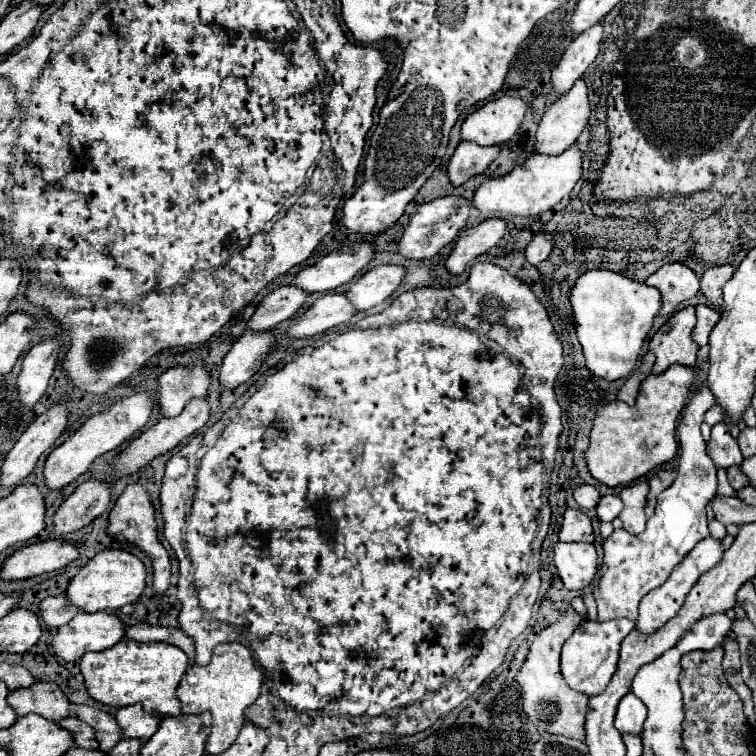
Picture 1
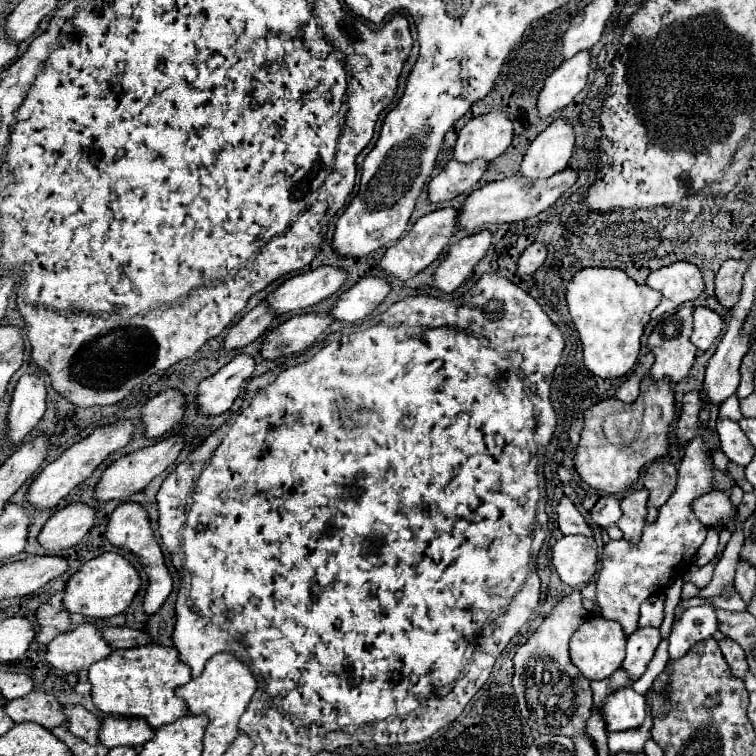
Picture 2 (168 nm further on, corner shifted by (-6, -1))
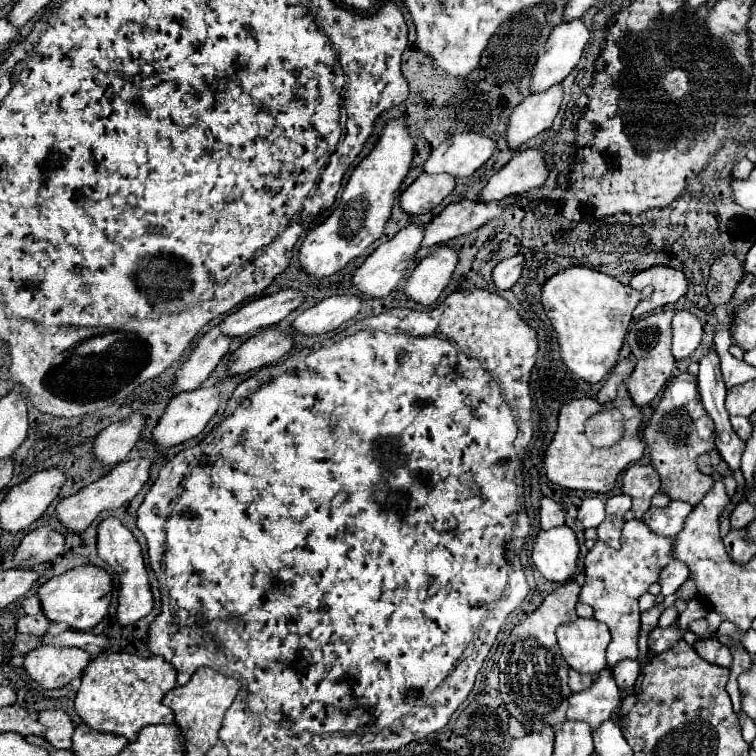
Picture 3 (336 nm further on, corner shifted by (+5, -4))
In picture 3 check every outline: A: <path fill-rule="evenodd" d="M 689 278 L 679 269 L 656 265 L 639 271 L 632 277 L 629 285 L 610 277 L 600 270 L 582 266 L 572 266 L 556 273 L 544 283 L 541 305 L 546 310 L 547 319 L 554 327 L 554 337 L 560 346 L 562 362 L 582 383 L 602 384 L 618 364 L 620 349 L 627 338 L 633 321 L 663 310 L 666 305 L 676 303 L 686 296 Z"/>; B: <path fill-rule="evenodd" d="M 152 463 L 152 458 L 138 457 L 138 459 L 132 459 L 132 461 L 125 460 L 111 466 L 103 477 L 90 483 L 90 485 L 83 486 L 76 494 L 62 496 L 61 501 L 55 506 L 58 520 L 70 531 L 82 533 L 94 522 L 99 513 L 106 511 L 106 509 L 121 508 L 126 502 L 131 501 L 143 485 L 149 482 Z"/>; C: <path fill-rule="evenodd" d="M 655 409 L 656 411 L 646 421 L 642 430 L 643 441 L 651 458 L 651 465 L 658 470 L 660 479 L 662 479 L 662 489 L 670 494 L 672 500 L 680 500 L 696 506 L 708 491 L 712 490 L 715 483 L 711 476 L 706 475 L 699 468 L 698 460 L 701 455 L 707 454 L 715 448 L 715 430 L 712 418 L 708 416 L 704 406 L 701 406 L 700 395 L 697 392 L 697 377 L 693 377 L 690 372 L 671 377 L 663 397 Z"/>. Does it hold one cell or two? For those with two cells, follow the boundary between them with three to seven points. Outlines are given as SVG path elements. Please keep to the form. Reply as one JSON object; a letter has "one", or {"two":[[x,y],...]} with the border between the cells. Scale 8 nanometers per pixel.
{"A":{"two":[[628,285],[631,285],[642,296],[632,312],[634,320]]},"B":"one","C":"one"}

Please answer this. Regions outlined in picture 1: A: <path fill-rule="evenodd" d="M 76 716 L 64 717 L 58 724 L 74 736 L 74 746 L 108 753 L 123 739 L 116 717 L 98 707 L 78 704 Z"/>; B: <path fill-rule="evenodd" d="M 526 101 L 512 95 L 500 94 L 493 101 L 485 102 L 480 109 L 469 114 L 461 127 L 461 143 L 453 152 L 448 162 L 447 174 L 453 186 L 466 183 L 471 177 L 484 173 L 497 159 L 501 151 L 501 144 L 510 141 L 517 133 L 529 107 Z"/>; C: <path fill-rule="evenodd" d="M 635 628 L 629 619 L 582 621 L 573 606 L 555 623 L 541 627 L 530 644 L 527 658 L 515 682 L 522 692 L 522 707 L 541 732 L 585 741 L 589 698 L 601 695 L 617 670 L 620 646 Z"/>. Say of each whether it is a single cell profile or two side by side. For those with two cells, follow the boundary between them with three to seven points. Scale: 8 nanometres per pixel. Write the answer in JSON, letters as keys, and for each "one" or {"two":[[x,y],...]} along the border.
{"A":{"two":[[76,716],[92,728],[98,748]]},"B":{"two":[[462,140],[474,141],[481,145],[500,146]]},"C":{"two":[[582,621],[562,645],[559,654],[559,672],[563,680],[574,690],[589,697]]}}

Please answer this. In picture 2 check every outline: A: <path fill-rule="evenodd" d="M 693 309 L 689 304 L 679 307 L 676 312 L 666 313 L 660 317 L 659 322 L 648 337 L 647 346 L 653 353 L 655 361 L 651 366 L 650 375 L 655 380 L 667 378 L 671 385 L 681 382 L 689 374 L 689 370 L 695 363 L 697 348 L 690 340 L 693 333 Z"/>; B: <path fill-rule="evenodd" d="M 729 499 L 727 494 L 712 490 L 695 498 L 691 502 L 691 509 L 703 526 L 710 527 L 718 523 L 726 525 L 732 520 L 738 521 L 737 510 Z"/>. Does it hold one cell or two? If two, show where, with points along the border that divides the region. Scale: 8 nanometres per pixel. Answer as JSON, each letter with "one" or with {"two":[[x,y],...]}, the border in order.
{"A":"one","B":"one"}

